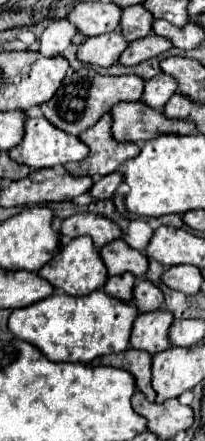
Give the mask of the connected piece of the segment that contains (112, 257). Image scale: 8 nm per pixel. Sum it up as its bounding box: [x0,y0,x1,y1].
[100,240,148,278]

